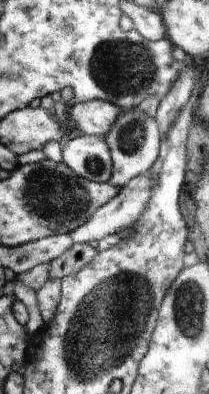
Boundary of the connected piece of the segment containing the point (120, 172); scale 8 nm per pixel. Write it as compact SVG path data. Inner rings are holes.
M138 109L123 111L112 124L105 139L113 161L112 175L108 182L114 187L122 188L133 177L150 170L158 157L161 138L160 128L155 118L149 118Z

